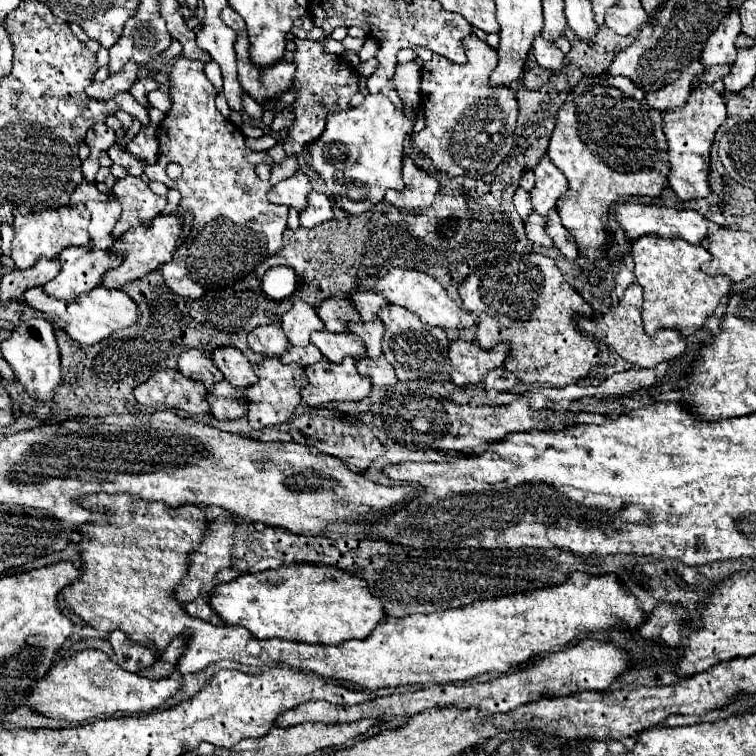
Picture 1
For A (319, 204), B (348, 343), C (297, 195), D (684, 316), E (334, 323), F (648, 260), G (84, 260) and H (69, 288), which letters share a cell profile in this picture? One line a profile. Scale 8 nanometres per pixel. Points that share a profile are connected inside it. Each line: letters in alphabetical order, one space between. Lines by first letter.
A
B
C
D F
E
G H

